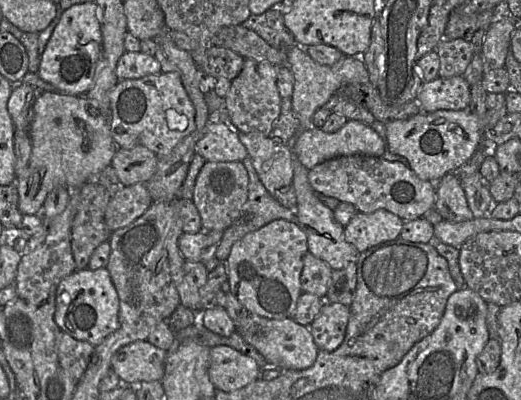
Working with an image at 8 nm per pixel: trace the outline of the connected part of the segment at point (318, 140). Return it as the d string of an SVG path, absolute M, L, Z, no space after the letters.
M348 120L335 133L326 133L321 128L316 127L299 132L294 141L292 141L292 152L294 157L306 169L310 170L316 165L340 156L365 155L382 157L384 154L384 144L381 137L370 126L359 121Z

